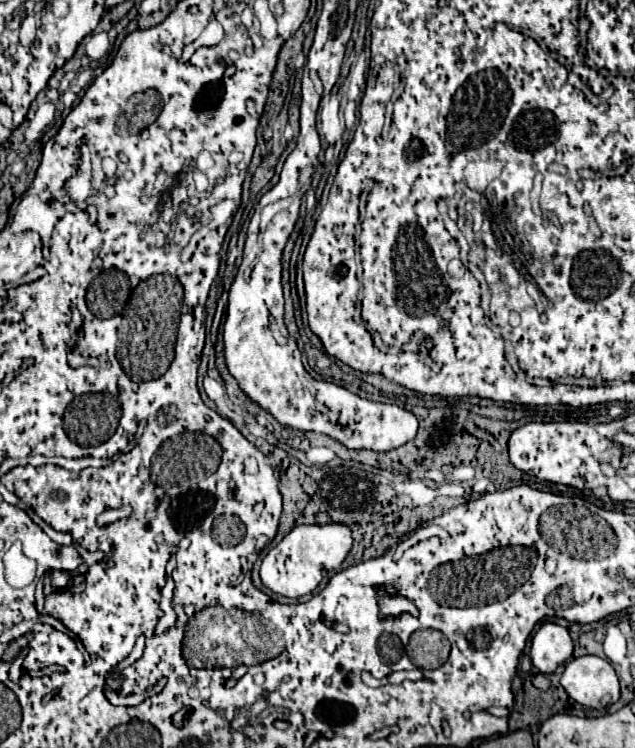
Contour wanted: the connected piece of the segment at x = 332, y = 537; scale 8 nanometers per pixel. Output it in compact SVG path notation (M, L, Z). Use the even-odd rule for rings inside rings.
M343 524L297 526L263 558L261 582L275 594L287 598L301 598L305 594L311 594L325 574L339 568L349 550L351 550L351 530Z

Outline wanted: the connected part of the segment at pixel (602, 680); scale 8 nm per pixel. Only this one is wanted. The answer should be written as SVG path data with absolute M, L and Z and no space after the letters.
M579 656L565 664L561 686L575 702L589 708L607 708L619 700L619 678L609 660Z

